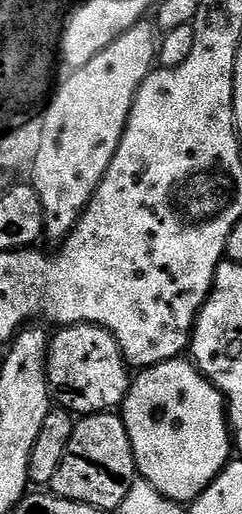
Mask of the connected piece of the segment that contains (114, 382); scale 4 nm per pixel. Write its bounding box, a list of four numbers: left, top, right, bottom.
[47,323,133,417]

